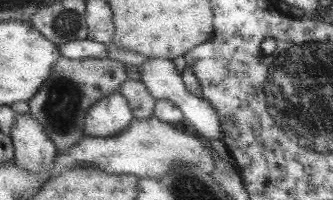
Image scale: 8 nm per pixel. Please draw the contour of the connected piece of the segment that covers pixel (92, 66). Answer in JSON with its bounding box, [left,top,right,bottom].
[27,56,129,153]

